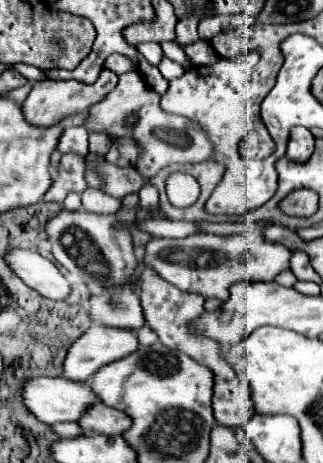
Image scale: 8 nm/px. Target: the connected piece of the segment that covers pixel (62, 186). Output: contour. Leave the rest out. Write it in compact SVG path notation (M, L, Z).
M73 152L63 154L59 168L57 168L57 176L55 176L51 188L47 190L47 194L43 196L43 200L61 204L69 192L83 192L85 188L87 188L87 182L85 182L83 158Z

